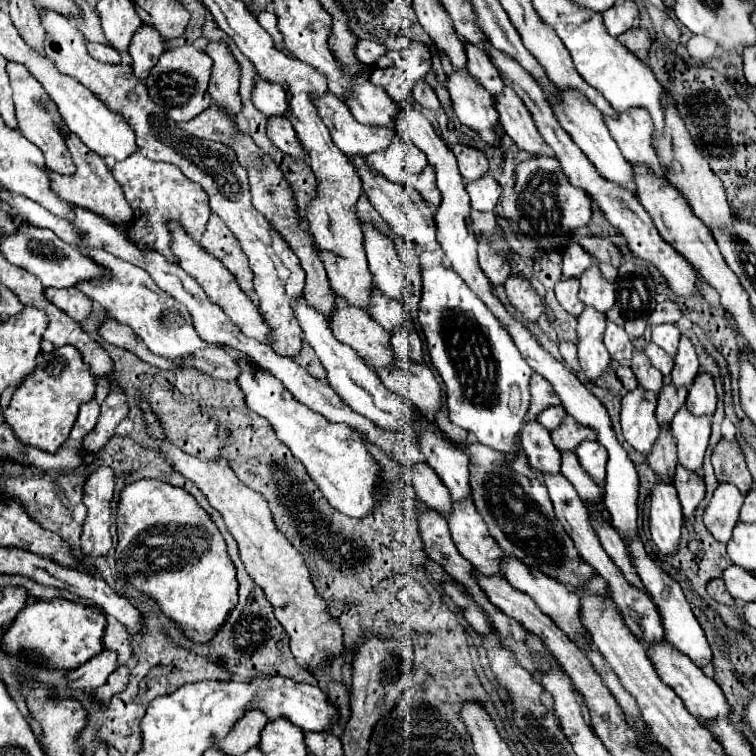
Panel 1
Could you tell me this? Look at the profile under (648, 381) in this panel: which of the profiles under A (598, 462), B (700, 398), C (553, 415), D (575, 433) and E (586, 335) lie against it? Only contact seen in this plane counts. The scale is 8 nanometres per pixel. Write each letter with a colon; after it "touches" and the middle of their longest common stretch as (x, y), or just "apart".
A: apart
B: apart
C: apart
D: apart
E: apart

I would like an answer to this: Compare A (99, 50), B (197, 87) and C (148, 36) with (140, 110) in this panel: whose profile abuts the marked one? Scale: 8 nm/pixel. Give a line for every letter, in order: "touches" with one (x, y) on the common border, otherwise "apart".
A: touches (98, 60)
B: touches (158, 104)
C: touches (135, 75)

